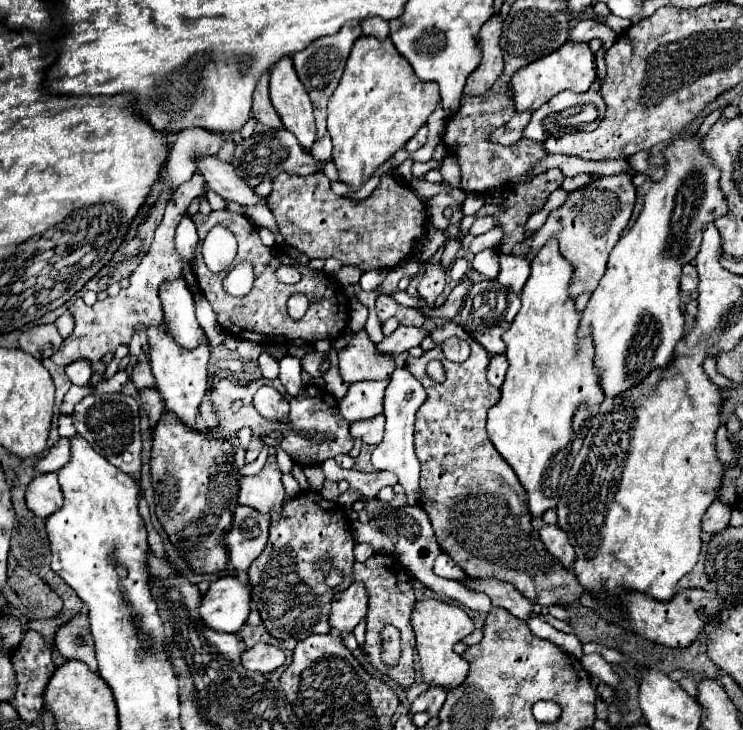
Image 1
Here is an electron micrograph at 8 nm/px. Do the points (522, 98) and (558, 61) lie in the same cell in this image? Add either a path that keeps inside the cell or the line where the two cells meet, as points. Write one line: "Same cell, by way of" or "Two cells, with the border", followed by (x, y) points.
Same cell, by way of (531, 76)

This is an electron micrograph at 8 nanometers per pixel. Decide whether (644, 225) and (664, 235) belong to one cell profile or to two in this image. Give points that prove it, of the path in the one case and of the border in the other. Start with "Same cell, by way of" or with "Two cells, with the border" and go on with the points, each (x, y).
Same cell, by way of (655, 227)

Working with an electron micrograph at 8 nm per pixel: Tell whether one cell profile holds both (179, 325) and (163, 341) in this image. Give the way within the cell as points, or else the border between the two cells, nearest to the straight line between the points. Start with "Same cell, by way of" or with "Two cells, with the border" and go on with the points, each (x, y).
Two cells, with the border (163, 320), (171, 331), (175, 342), (183, 348), (192, 350), (202, 341), (207, 342)

